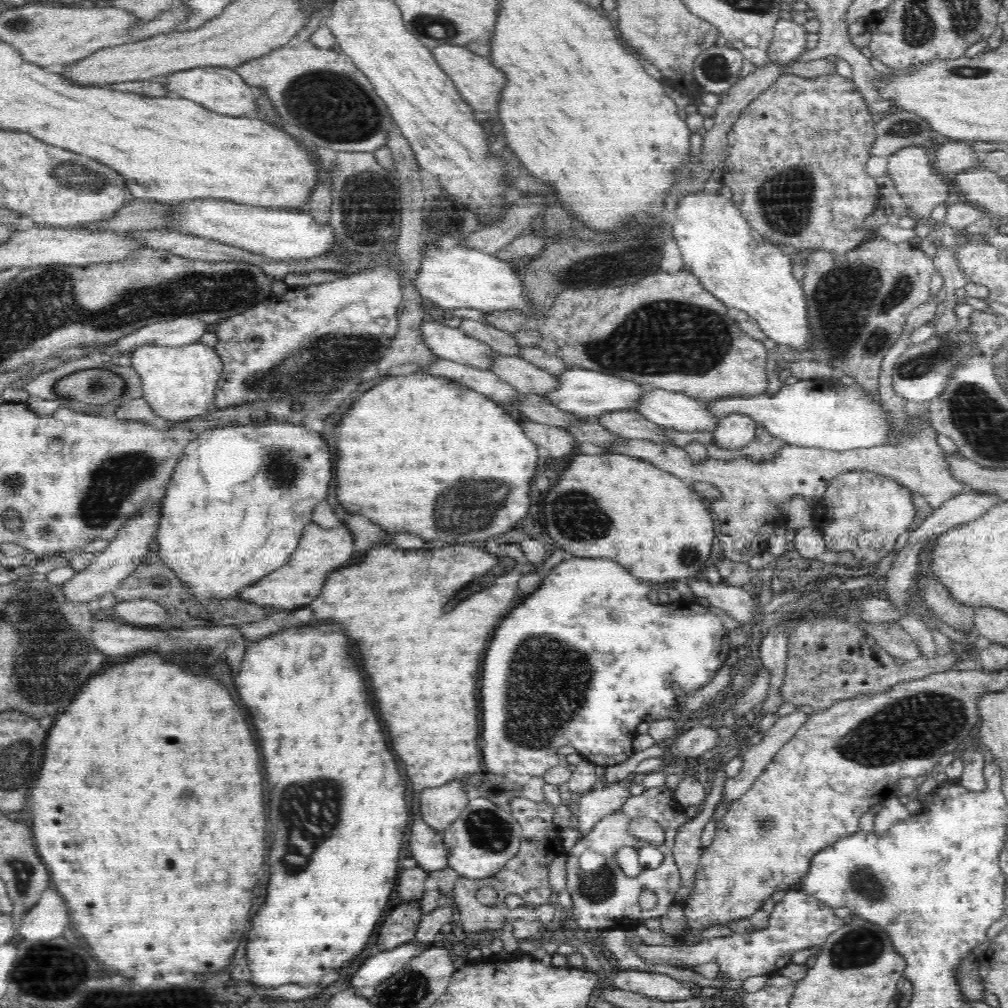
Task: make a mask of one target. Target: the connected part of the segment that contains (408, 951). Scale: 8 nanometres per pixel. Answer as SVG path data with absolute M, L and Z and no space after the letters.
M406 943L384 952L380 951L360 966L360 970L352 976L350 984L354 988L376 987L392 974L402 970L411 958L418 956L421 952L422 950L413 943Z

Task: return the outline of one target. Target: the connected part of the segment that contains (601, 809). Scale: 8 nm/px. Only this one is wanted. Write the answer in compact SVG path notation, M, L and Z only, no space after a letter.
M621 781L613 783L612 786L583 793L578 802L580 808L577 829L586 835L601 818L621 811L632 796L627 786L627 781Z

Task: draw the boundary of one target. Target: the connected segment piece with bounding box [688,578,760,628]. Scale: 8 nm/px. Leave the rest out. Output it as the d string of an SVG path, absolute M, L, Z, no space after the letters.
M706 578L688 582L688 586L696 597L707 598L711 606L725 612L743 626L748 628L756 623L760 610L748 590L724 582L712 585Z

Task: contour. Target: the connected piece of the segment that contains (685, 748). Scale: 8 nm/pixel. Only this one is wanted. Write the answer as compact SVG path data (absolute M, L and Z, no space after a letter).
M693 726L669 741L672 753L668 755L671 757L700 757L717 746L720 738L717 729L711 726Z

